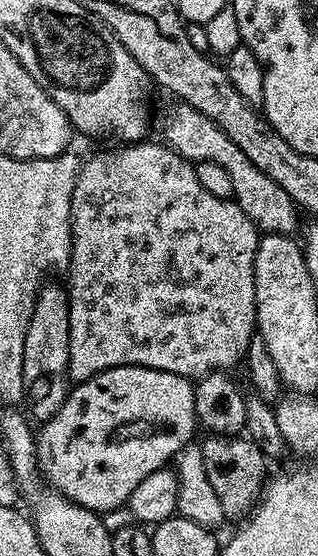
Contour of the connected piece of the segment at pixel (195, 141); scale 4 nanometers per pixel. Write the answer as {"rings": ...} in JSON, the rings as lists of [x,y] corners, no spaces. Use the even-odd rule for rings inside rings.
{"rings":[[[171,105],[175,106],[169,107],[167,115],[163,118],[162,141],[192,164],[196,162],[221,164],[221,168],[229,172],[229,181],[233,183],[235,193],[233,200],[263,234],[294,235],[301,214],[292,202],[289,192],[285,192],[281,184],[273,184],[273,180],[269,180],[269,176],[265,176],[265,172],[261,172],[257,164],[253,164],[253,160],[249,160],[249,156],[245,156],[245,152],[241,152],[241,148],[237,148],[233,140],[229,140],[227,133],[217,128],[213,120],[209,120],[209,116],[197,112],[197,108],[192,106]]]}

